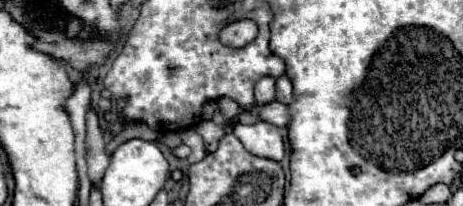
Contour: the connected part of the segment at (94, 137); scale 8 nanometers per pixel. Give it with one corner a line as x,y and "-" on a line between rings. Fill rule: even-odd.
88,107
86,113
86,161
88,161
88,175
90,181
98,181
102,179
102,173
106,171
110,155
106,153
106,141
104,141
104,133
100,129
98,123
98,113

